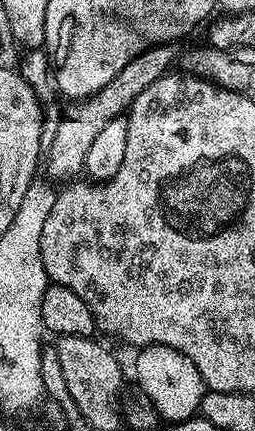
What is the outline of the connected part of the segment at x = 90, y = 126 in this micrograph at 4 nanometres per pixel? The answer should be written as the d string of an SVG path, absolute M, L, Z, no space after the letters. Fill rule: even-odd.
M175 43L155 44L153 48L147 48L142 54L138 54L130 62L126 62L126 66L122 66L122 70L114 78L110 78L110 82L106 82L106 86L101 92L95 92L93 96L81 99L73 106L69 112L63 113L62 119L56 125L55 134L47 141L46 144L46 162L48 158L48 172L53 176L53 181L67 181L69 178L76 178L84 171L84 163L86 162L86 150L90 150L90 145L94 143L94 138L106 127L106 122L114 122L114 118L124 116L127 109L138 98L138 94L142 94L142 90L146 90L146 86L154 86L154 82L158 82L158 78L169 75L172 63L177 63L178 52L176 56Z

